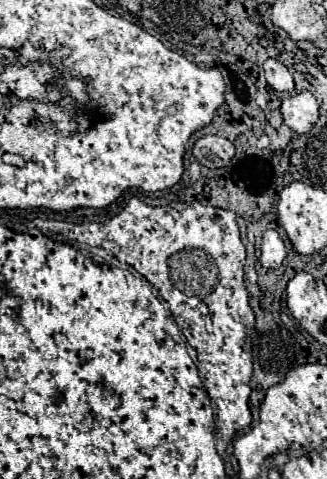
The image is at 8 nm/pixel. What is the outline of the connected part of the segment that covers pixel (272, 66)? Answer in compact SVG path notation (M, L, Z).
M268 58L264 62L264 72L266 72L266 82L278 90L278 92L290 92L294 90L294 80L292 80L292 74L288 72L288 68L274 60L274 58Z

